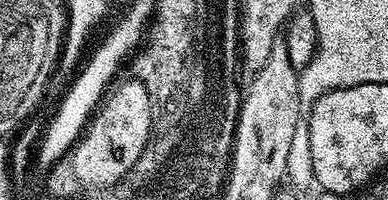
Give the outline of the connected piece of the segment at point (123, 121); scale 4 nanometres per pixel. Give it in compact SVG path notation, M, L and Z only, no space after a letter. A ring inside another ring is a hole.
M127 78L116 88L101 101L100 110L91 115L82 135L78 137L76 142L82 148L74 145L78 150L78 160L74 160L74 164L78 164L78 176L82 176L82 180L87 180L89 184L111 184L118 181L118 176L123 176L126 168L132 167L134 156L138 156L138 152L143 151L150 141L154 108L148 90L133 78Z

